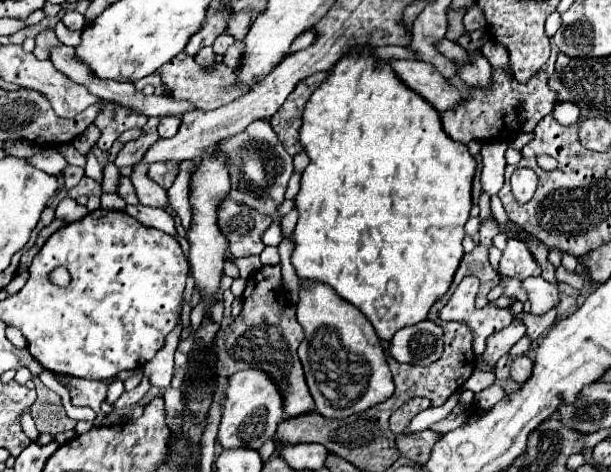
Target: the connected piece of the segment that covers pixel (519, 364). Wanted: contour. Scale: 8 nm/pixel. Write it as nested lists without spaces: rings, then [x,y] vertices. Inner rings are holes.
[[[515,357],[511,361],[511,379],[521,385],[531,375],[531,365],[533,361],[529,357]]]

